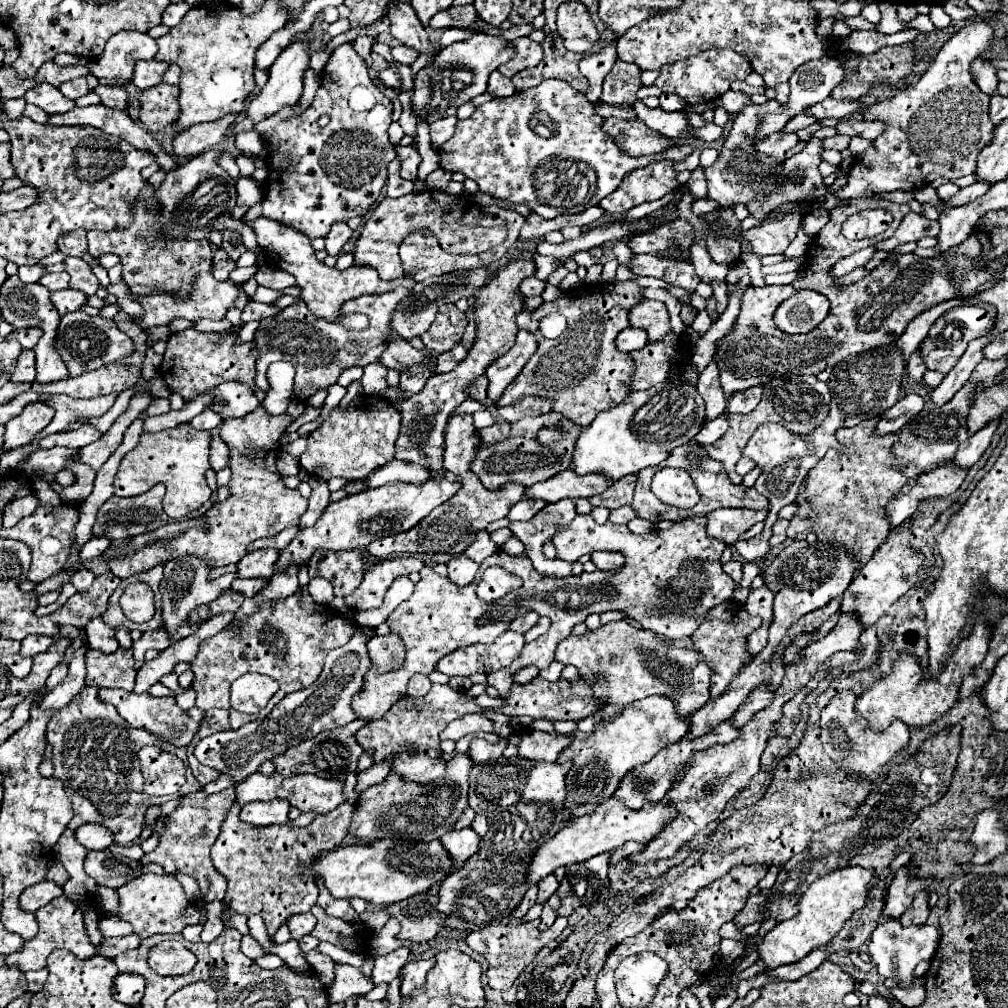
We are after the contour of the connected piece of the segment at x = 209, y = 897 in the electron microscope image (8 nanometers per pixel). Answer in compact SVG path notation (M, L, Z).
M233 787L223 789L221 793L215 793L215 795L207 795L205 791L189 793L181 801L181 805L169 815L169 825L165 827L157 849L153 853L145 853L143 859L141 859L141 865L157 863L169 875L175 875L175 873L191 875L199 883L199 889L201 889L201 895L203 895L203 901L205 903L211 903L215 899L221 901L225 897L227 881L213 867L213 861L211 861L209 851L211 851L215 839L219 837L221 823L225 821L225 817L229 813L229 809L233 807L233 803L235 803Z

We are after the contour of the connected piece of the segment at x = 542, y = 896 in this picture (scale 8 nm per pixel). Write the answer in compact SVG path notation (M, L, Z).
M547 875L543 881L539 881L539 903L545 903L553 893L555 889L559 887L559 881L555 879L555 875Z

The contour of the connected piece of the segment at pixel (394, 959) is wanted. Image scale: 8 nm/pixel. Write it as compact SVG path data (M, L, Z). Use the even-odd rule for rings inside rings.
M397 949L393 953L375 957L375 967L371 973L373 983L391 983L401 973L405 963L409 963L409 949Z

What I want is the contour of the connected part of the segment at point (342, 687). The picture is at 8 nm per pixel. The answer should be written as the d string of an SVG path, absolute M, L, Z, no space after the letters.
M357 627L347 645L333 649L327 655L323 673L317 677L313 685L283 697L265 719L247 723L239 729L213 733L201 739L195 747L195 757L199 759L199 763L213 767L219 773L227 773L237 783L241 783L251 773L257 773L263 761L285 753L289 747L295 747L301 741L311 739L325 729L335 729L351 723L355 719L355 713L351 711L351 697L361 689L363 677L371 665L367 655L369 637L365 637L363 629L365 627Z

